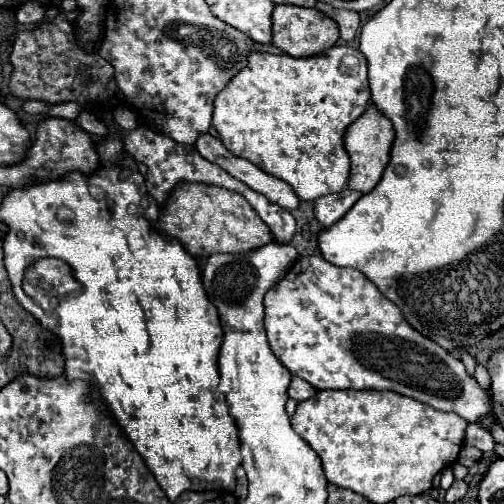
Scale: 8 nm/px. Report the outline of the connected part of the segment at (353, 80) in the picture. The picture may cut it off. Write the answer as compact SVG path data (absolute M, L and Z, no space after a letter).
M333 46L329 48L327 52L323 54L317 54L317 56L307 56L307 58L293 58L289 54L269 54L269 52L251 52L249 54L249 60L247 60L247 66L243 68L243 72L237 72L233 76L233 80L217 94L215 98L215 108L213 108L213 126L217 128L219 132L219 138L223 136L223 144L225 148L239 156L239 158L245 158L249 160L251 164L255 164L257 168L263 168L263 172L287 182L293 192L301 198L301 200L307 200L307 202L313 202L321 196L327 196L327 194L335 194L335 192L341 192L343 188L347 188L349 184L349 156L343 148L343 134L347 130L347 126L351 122L355 122L363 110L369 106L369 84L367 84L367 62L365 62L365 56L361 52L357 52L355 48L351 46Z

